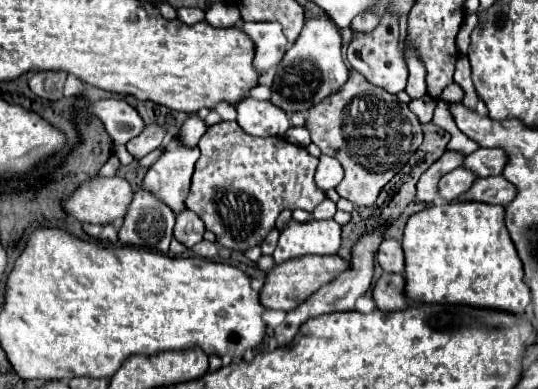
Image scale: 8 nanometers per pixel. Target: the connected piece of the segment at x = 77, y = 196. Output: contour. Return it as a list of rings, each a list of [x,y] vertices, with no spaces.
[[[93,177],[63,201],[63,209],[77,221],[107,225],[127,215],[131,197],[133,189],[127,179]]]

